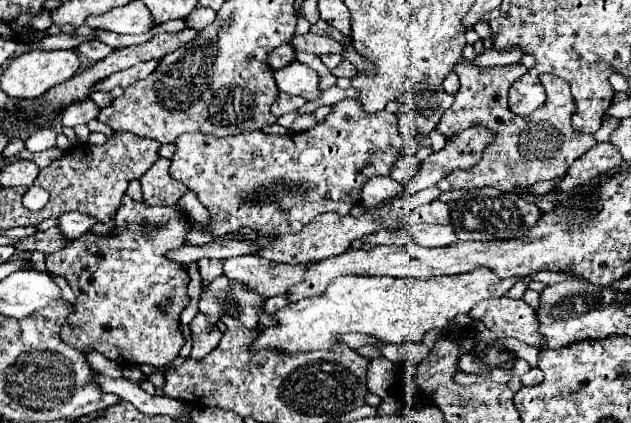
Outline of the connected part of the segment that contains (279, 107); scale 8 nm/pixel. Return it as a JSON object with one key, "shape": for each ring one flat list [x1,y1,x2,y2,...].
{"shape":[[280,93,278,99,276,99,276,103,272,105,272,113,274,113,276,117,280,117,280,115,284,115,284,113,290,113,290,111,300,109,304,103,306,103,304,97,296,97,296,95]]}

